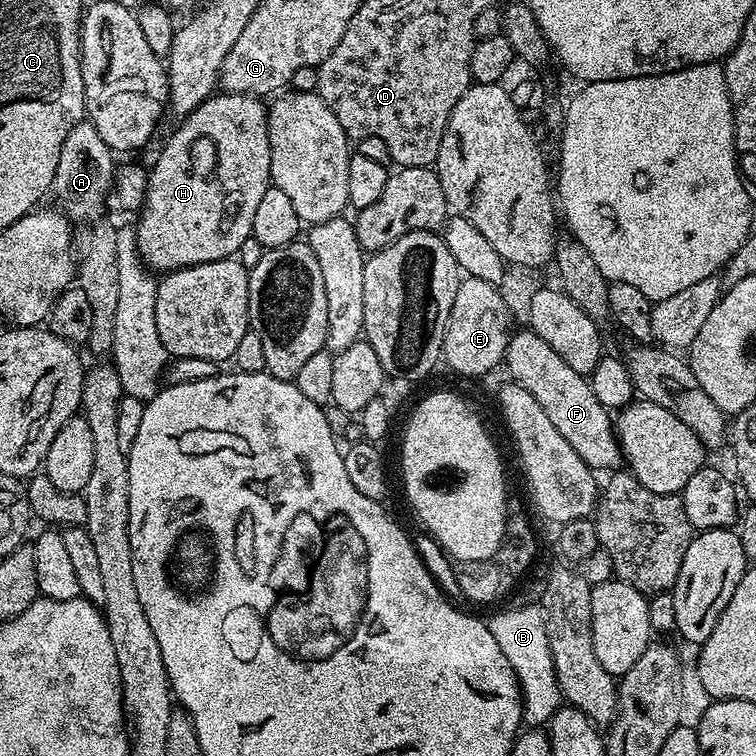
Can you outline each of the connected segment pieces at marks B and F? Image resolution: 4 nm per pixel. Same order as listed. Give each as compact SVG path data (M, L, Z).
M535 603L525 608L504 608L492 617L487 617L486 623L520 684L523 723L528 726L547 725L553 714L562 707L564 695L558 686L558 674L554 674L554 658L550 654L550 638L546 638L544 612Z
M530 330L523 331L513 331L508 339L508 348L504 351L503 363L506 368L508 364L508 372L512 375L509 377L534 394L534 402L546 410L546 418L550 418L558 434L562 434L562 438L566 438L566 442L578 450L578 458L582 458L582 462L586 462L593 470L612 468L616 463L621 463L622 453L613 417L609 409L604 408L598 398L594 398L589 377L566 366L558 350L554 350L554 346L548 345L543 338L538 338L538 334Z

